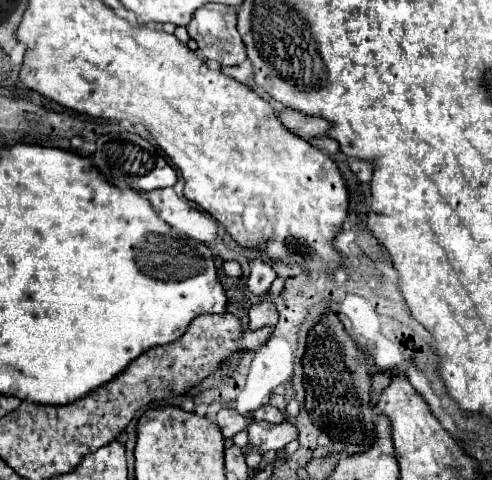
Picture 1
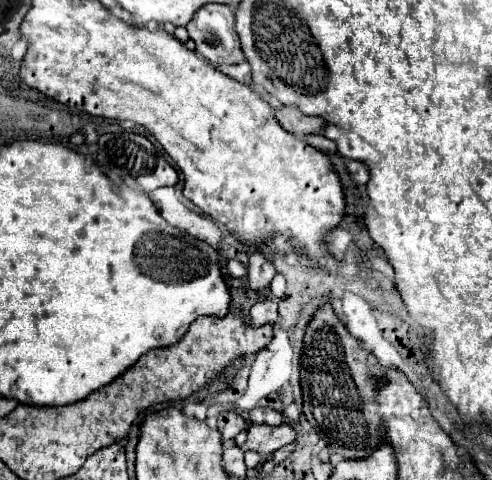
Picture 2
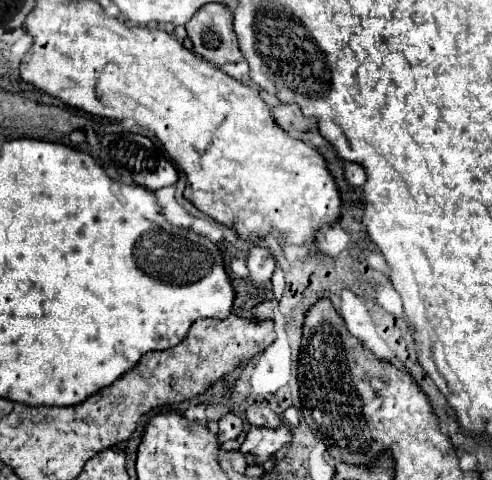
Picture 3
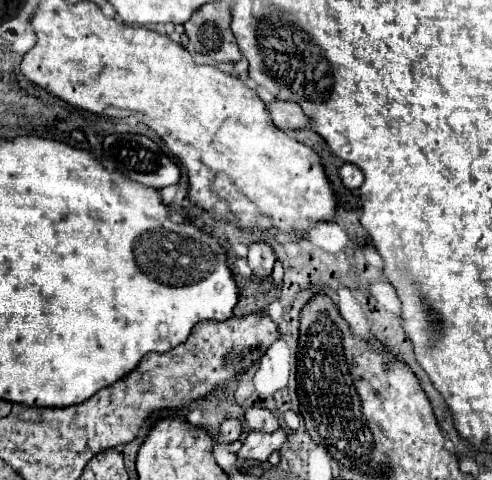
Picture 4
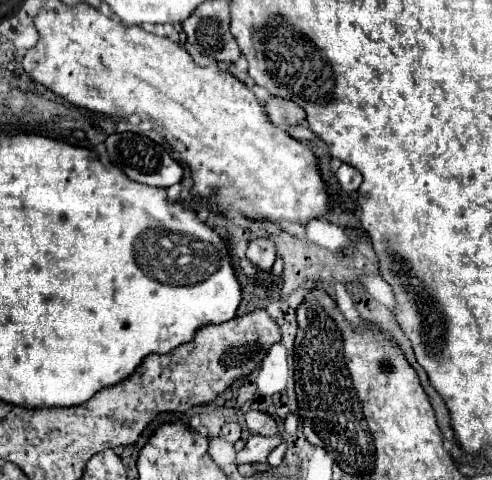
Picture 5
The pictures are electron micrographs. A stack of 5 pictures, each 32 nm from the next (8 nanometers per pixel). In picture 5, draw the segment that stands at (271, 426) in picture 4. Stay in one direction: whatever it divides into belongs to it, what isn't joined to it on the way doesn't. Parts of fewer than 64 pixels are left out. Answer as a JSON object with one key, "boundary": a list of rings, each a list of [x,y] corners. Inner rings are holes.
{"boundary":[[[250,410],[246,412],[246,424],[250,434],[258,434],[258,436],[274,436],[278,432],[278,424],[272,416],[258,412],[258,410]]]}

